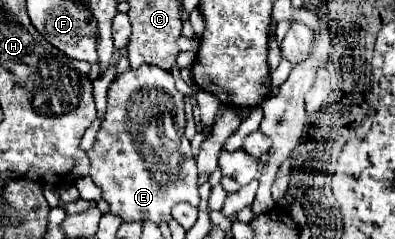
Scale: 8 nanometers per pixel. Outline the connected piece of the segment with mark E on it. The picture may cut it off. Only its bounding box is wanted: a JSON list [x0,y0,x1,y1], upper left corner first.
[88,64,200,222]

